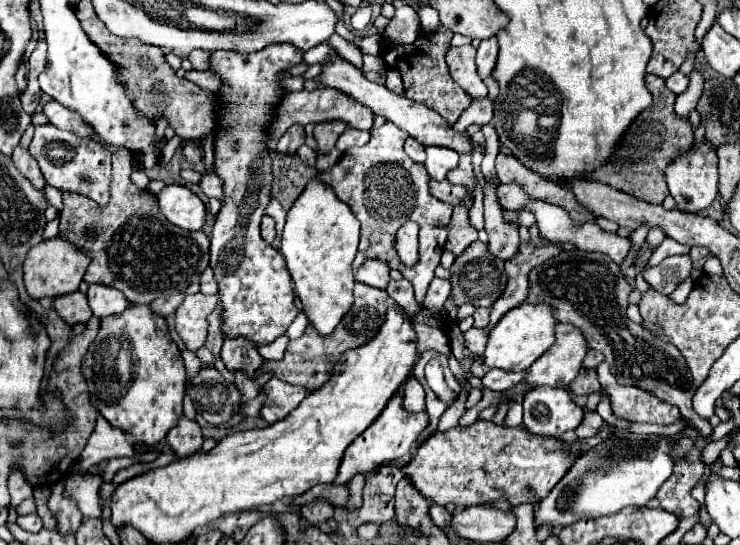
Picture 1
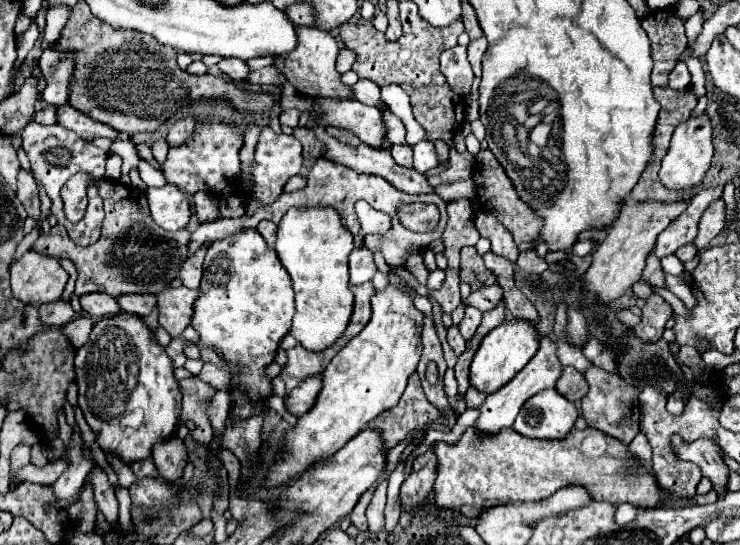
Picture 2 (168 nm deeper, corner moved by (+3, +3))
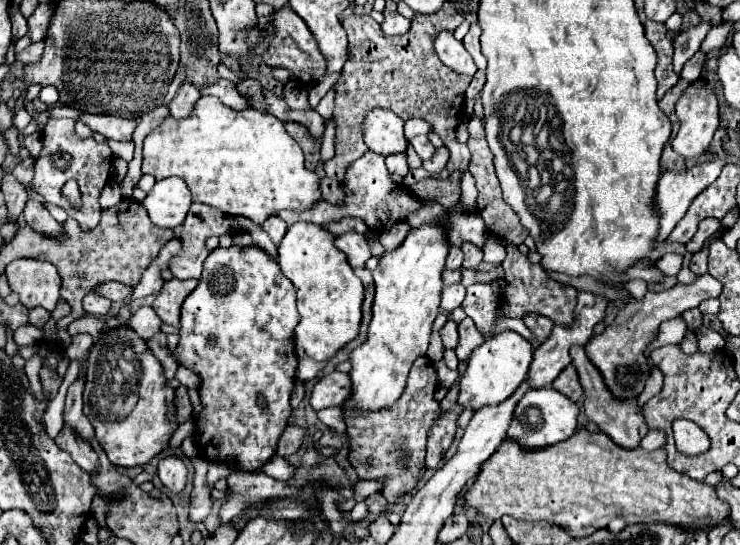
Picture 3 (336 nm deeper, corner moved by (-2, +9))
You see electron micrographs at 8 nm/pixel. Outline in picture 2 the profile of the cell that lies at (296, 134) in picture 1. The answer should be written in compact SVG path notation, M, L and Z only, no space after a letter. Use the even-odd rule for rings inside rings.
M286 110L280 114L280 124L286 124L290 128L296 128L298 122L300 122L300 110Z

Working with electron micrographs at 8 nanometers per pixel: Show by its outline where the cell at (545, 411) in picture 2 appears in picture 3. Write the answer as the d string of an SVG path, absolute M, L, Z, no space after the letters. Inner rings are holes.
M555 388L529 390L517 404L511 426L507 430L507 438L517 440L523 448L541 448L567 440L577 430L577 414L579 406L571 402L567 396L561 396Z

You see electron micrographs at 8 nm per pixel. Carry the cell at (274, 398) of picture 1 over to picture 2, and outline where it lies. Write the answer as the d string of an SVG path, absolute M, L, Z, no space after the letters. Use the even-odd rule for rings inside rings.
M320 376L306 378L298 388L294 388L290 392L290 396L286 398L286 406L288 406L290 414L302 416L304 412L308 412L314 406L314 402L320 394L320 388L322 388L322 378Z

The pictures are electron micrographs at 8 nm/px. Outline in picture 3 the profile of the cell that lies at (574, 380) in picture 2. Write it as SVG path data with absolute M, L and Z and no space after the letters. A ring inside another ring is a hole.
M569 364L559 376L557 380L553 380L553 388L561 394L565 394L569 400L577 402L581 396L583 396L583 388L581 388L581 382L579 382L579 376L577 376L577 370L573 368L573 364Z

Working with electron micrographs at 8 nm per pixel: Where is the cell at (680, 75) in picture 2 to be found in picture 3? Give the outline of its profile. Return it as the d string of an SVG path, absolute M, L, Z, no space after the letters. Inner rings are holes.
M697 52L697 54L685 64L685 68L681 70L681 78L685 78L687 82L699 80L699 76L701 76L701 66L703 66L705 58L707 58L707 56L705 56L703 52Z

